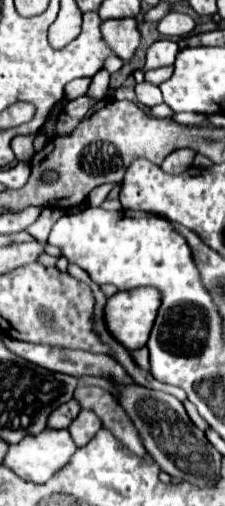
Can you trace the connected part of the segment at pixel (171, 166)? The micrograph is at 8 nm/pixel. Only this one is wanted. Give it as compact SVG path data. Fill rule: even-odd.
M180 149L180 151L174 151L170 157L166 157L164 161L162 161L162 171L164 173L170 173L170 175L176 175L176 173L182 173L182 171L186 171L190 165L192 165L192 161L194 161L194 151L192 149Z

